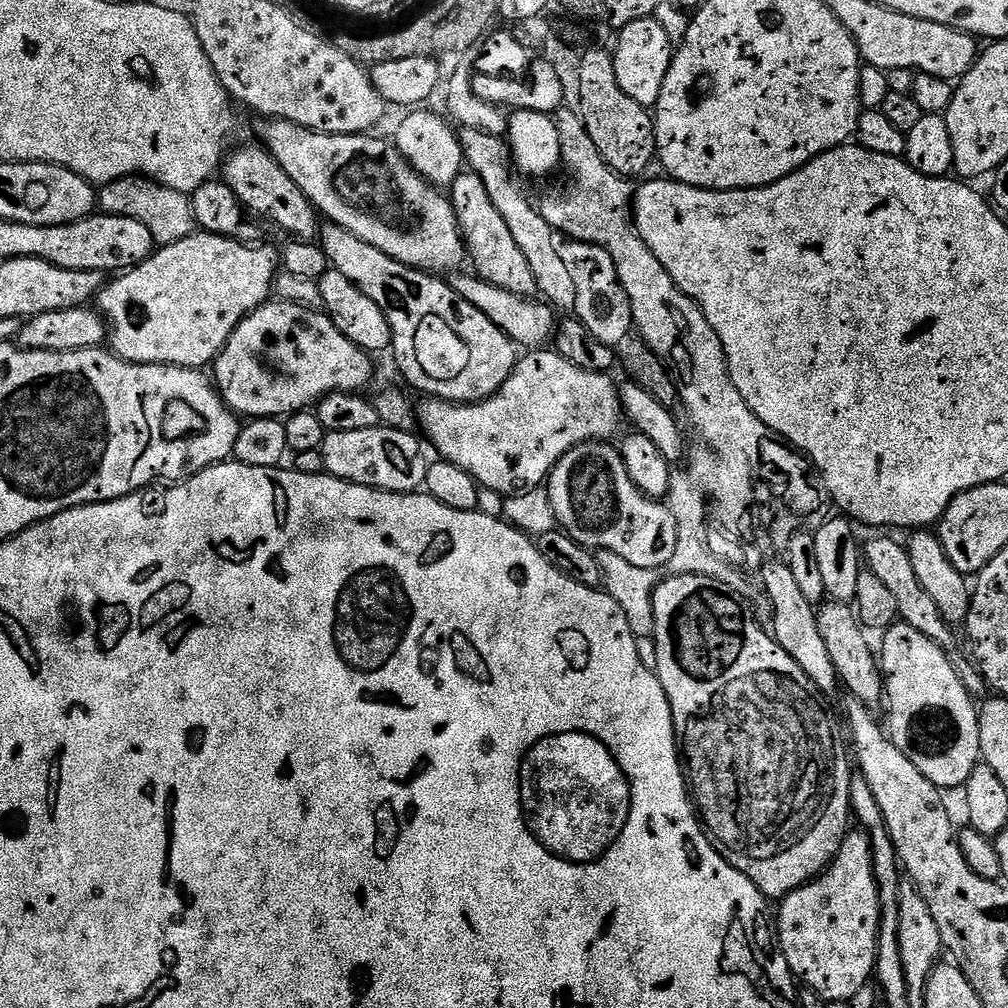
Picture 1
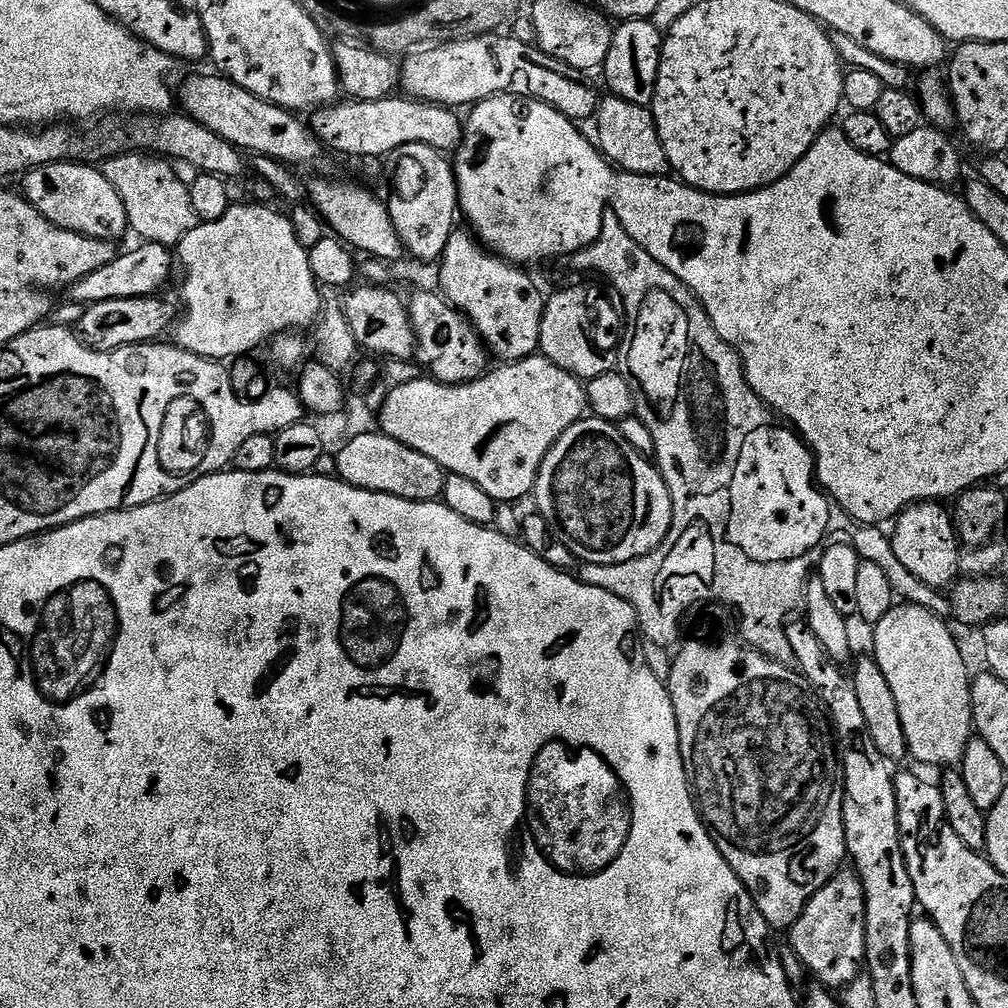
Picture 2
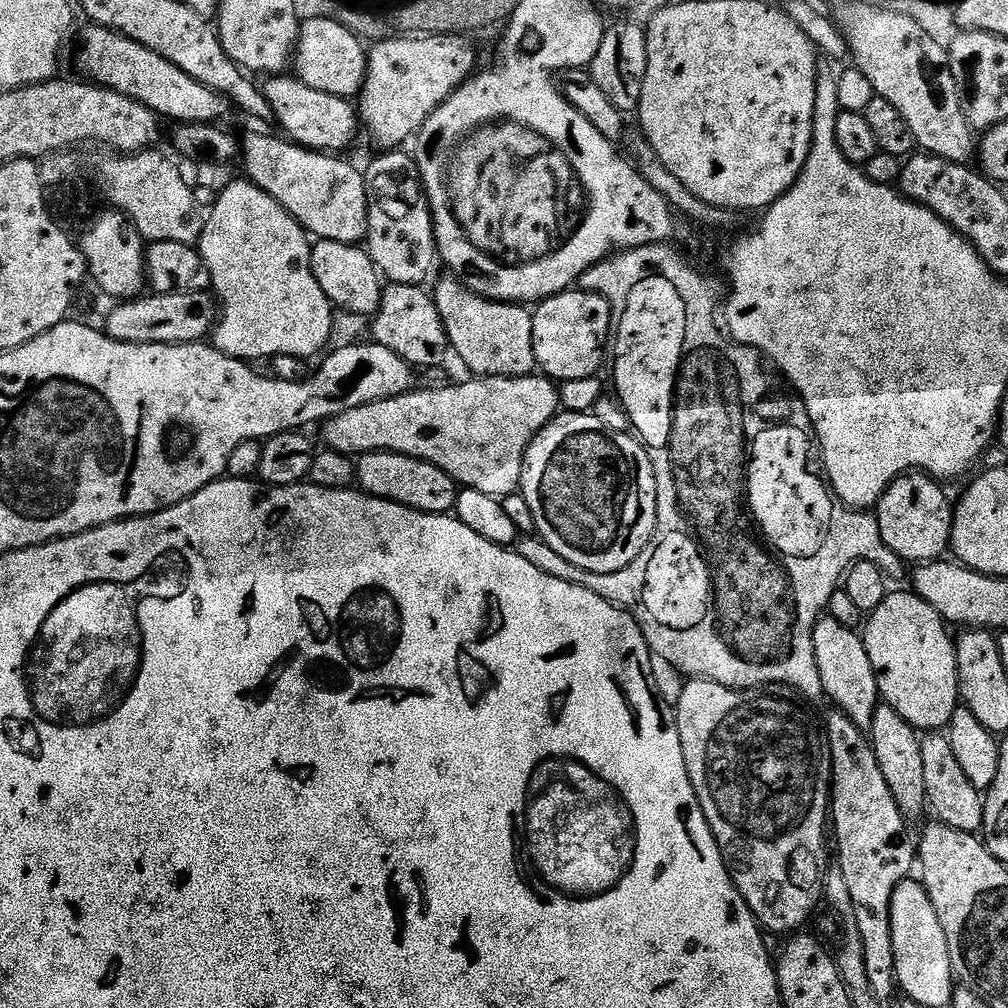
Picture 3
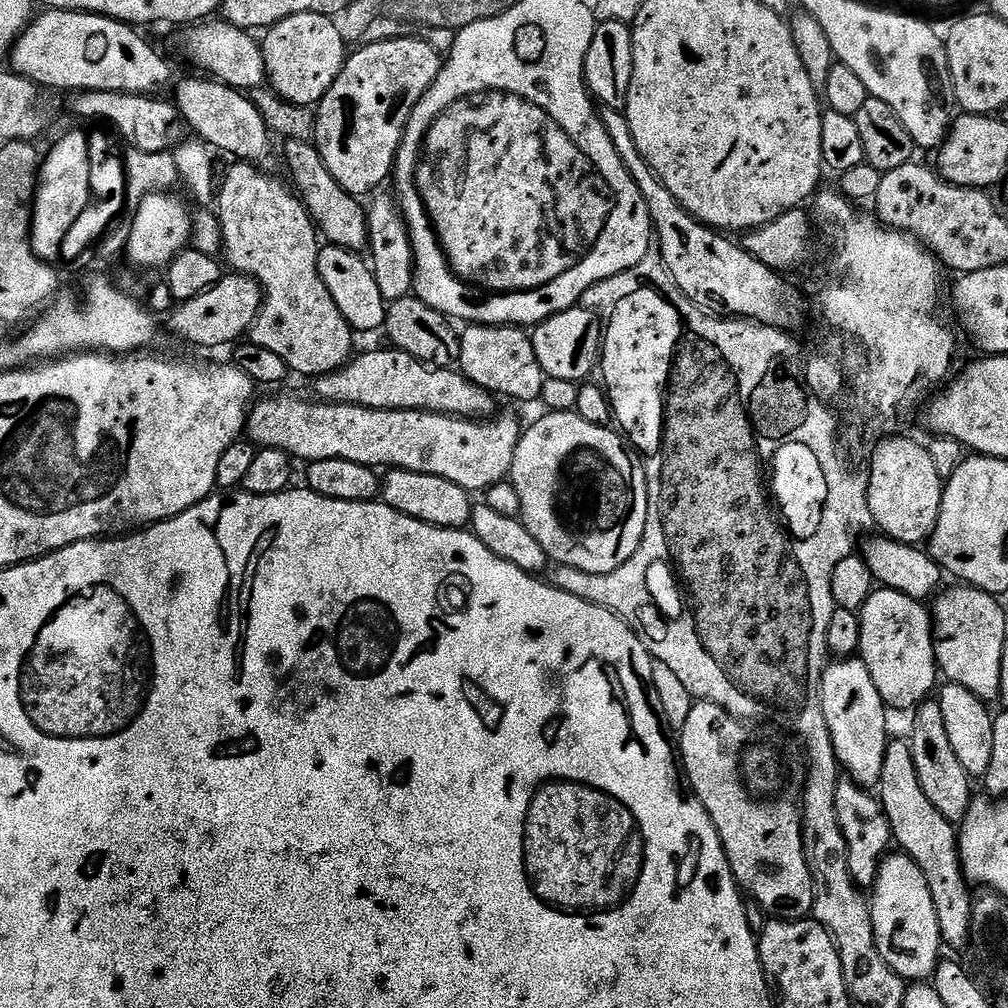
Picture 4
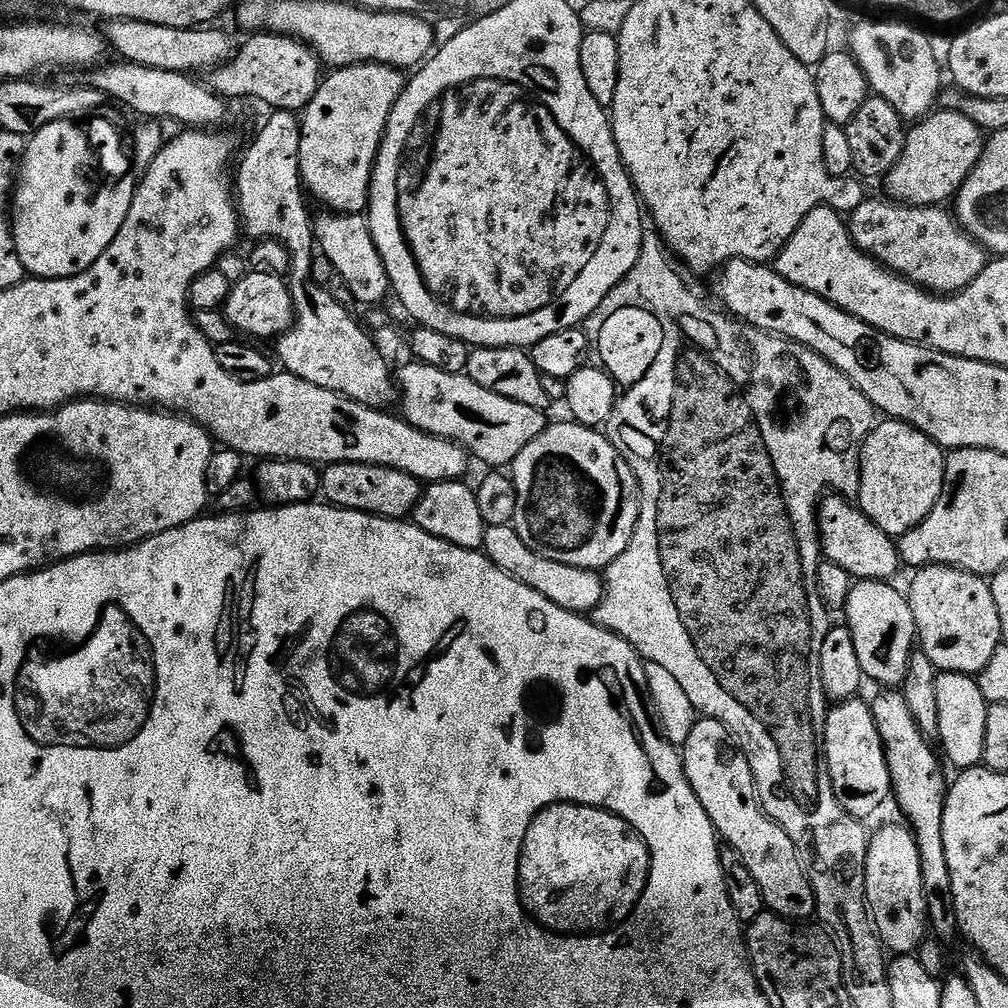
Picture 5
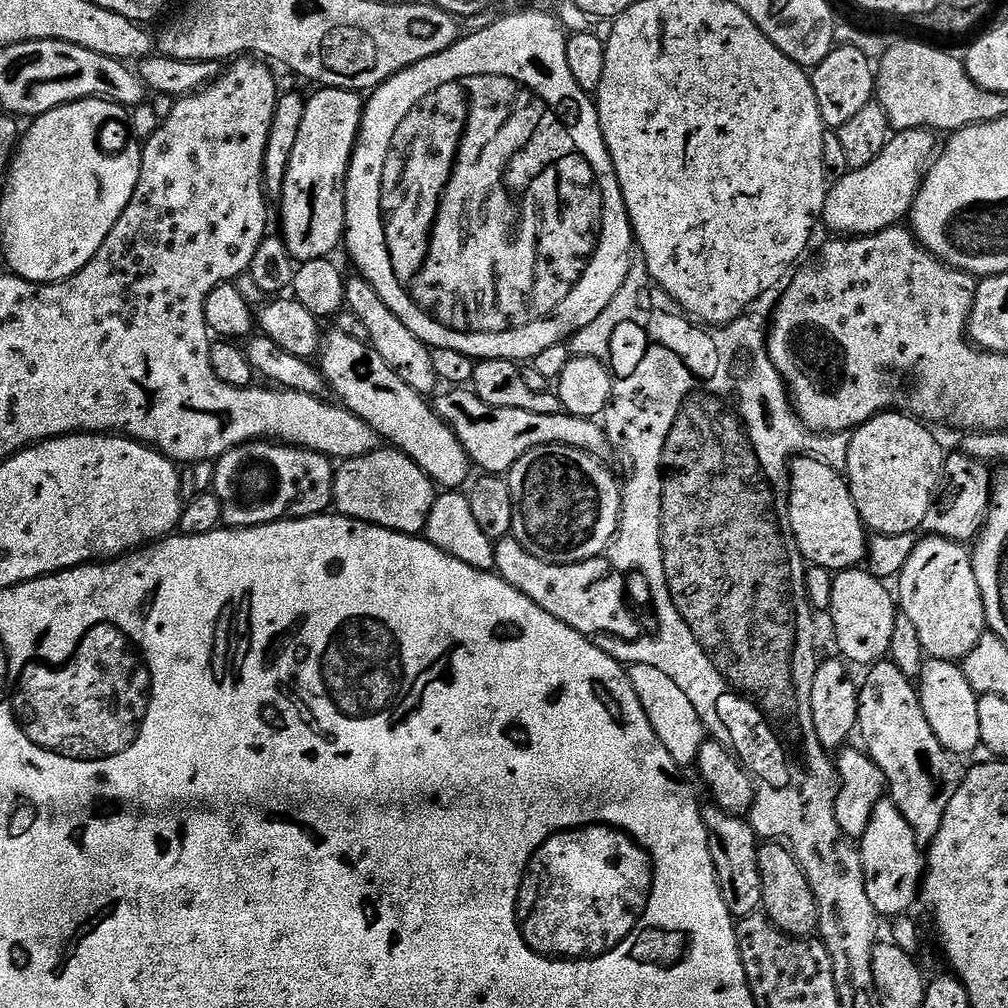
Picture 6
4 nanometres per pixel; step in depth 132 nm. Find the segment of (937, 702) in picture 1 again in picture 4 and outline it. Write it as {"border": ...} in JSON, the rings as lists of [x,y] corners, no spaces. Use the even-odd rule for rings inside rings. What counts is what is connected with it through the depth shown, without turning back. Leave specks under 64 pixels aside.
{"border":[[[880,586],[873,591],[871,598],[864,603],[858,613],[861,626],[859,659],[863,660],[866,670],[870,670],[870,678],[874,678],[874,686],[878,686],[878,694],[882,694],[885,705],[892,710],[895,708],[915,710],[938,688],[938,683],[936,684],[938,669],[932,645],[932,617],[929,609],[924,607],[925,605],[921,601]]]}

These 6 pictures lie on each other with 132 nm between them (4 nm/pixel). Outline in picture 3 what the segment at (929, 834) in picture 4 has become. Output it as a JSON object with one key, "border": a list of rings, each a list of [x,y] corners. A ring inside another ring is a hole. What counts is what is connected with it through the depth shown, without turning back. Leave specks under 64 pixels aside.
{"border":[[[889,704],[876,705],[876,713],[872,719],[870,729],[872,741],[872,753],[878,758],[878,767],[882,770],[882,778],[886,778],[886,786],[890,788],[890,794],[894,796],[898,810],[905,818],[916,816],[920,811],[925,811],[928,795],[926,794],[926,782],[922,778],[922,746],[921,737],[917,729],[898,714]]]}

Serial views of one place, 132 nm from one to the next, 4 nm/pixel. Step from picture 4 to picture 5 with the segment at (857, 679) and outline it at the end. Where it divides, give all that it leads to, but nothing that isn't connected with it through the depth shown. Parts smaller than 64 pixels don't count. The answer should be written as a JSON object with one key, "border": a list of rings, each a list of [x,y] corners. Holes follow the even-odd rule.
{"border":[[[860,698],[849,699],[837,703],[828,713],[824,722],[824,756],[828,759],[828,769],[836,796],[840,799],[840,805],[855,818],[855,820],[867,821],[867,816],[872,816],[884,803],[889,803],[892,796],[892,779],[884,753],[884,743],[878,734],[878,726],[874,722],[874,714],[867,703],[863,704]]]}

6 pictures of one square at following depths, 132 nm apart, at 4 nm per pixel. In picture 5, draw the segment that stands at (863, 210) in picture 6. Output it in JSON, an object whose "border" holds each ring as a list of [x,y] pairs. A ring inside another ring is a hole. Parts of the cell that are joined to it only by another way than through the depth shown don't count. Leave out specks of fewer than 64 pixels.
{"border":[[[936,110],[908,132],[902,154],[883,181],[887,199],[915,208],[944,206],[955,197],[984,153],[985,133],[959,110]]]}

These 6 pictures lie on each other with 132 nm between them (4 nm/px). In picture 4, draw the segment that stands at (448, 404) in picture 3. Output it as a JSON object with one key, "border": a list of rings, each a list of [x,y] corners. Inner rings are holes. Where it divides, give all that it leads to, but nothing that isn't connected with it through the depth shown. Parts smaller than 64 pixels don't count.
{"border":[[[272,396],[253,403],[248,413],[247,435],[260,448],[277,448],[288,452],[297,461],[311,462],[326,458],[342,458],[367,468],[391,470],[401,468],[418,474],[446,478],[462,486],[470,494],[483,493],[491,484],[499,484],[512,471],[514,450],[520,441],[522,424],[512,416],[483,422],[464,420],[460,416],[444,416],[441,412],[387,412],[353,404],[330,404],[319,399],[303,400],[300,396]]]}

